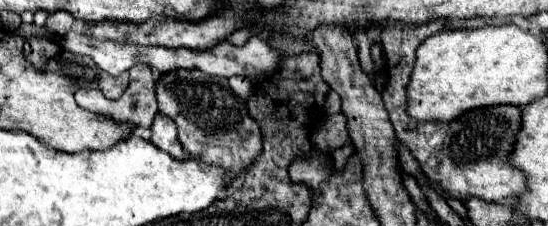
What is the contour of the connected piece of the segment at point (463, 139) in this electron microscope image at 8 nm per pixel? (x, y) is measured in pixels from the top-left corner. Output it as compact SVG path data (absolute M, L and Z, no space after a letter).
M435 18L425 24L403 26L391 22L381 30L381 46L385 52L387 86L383 90L383 102L391 116L391 124L399 142L403 142L411 154L421 162L423 172L429 178L429 186L439 194L455 196L459 200L477 196L485 202L513 202L527 192L527 176L523 170L511 166L509 156L515 148L517 134L521 130L521 108L519 106L487 106L467 110L453 122L419 122L407 114L407 84L415 66L417 46L435 32L445 28L445 20Z

